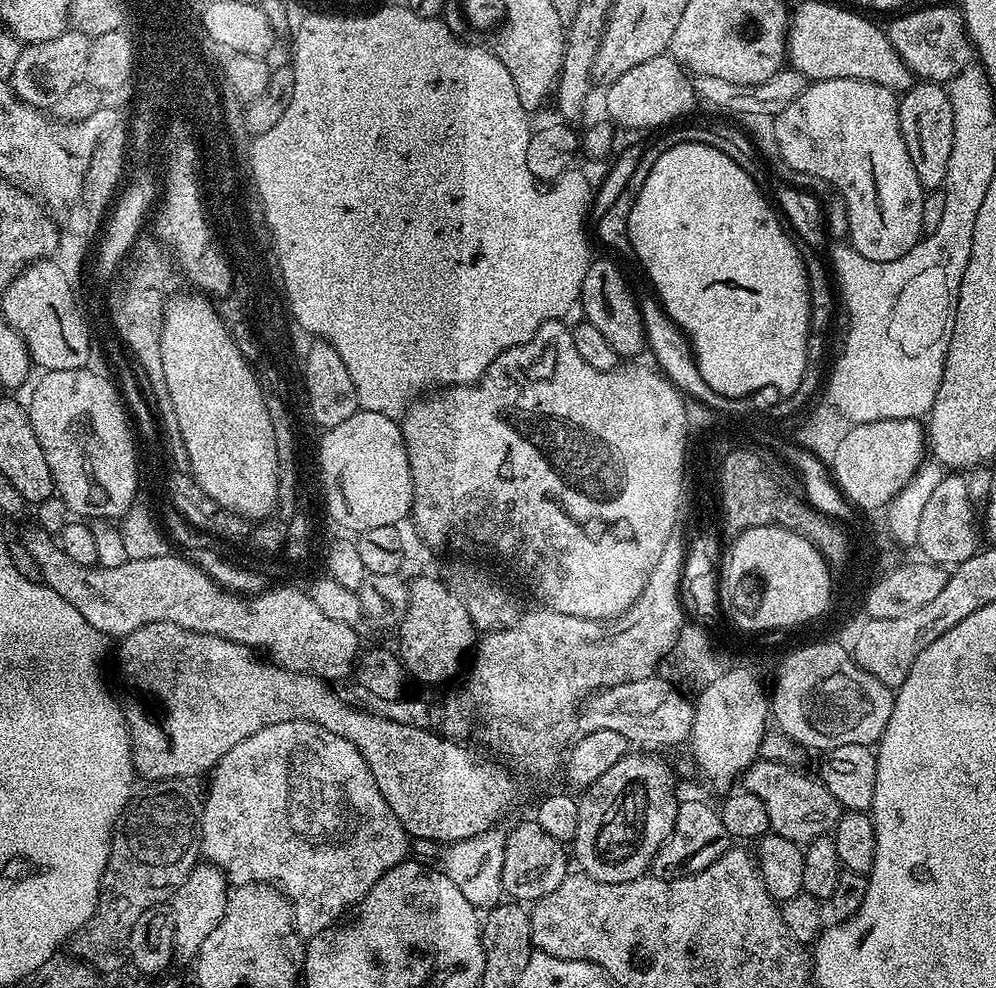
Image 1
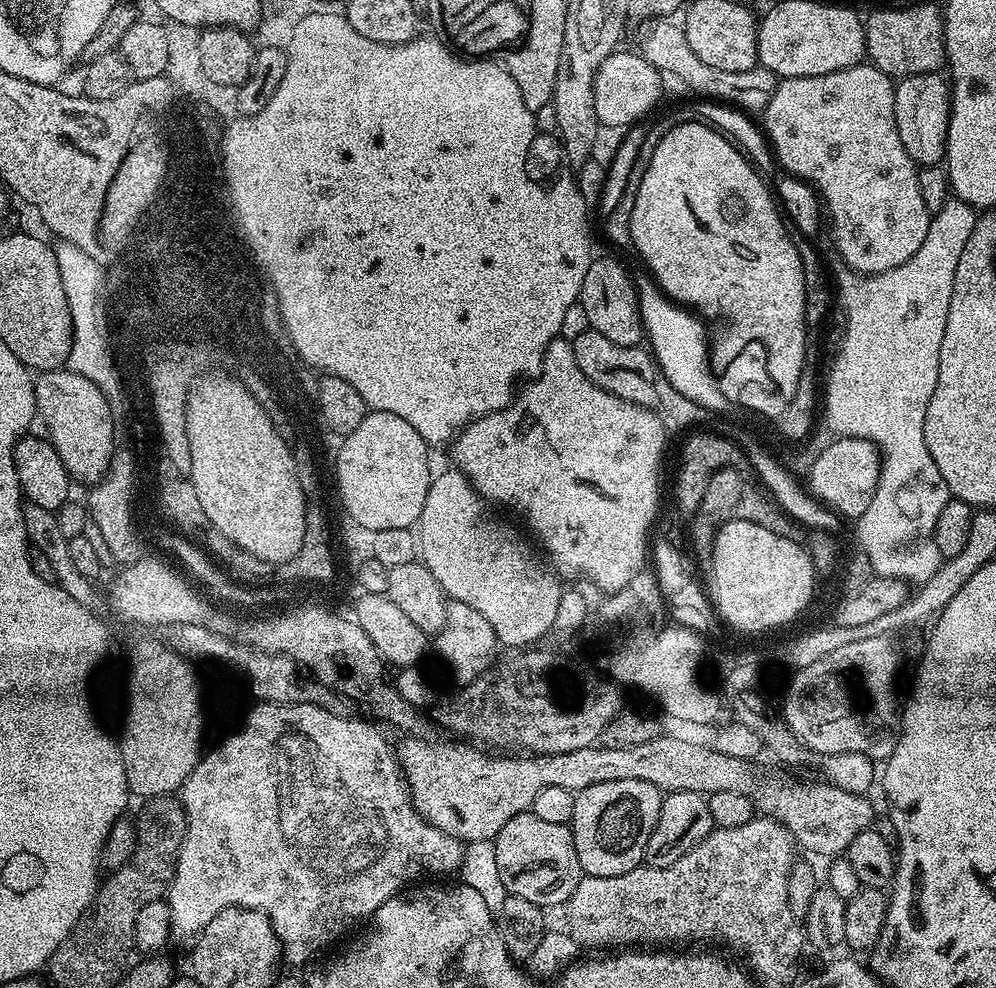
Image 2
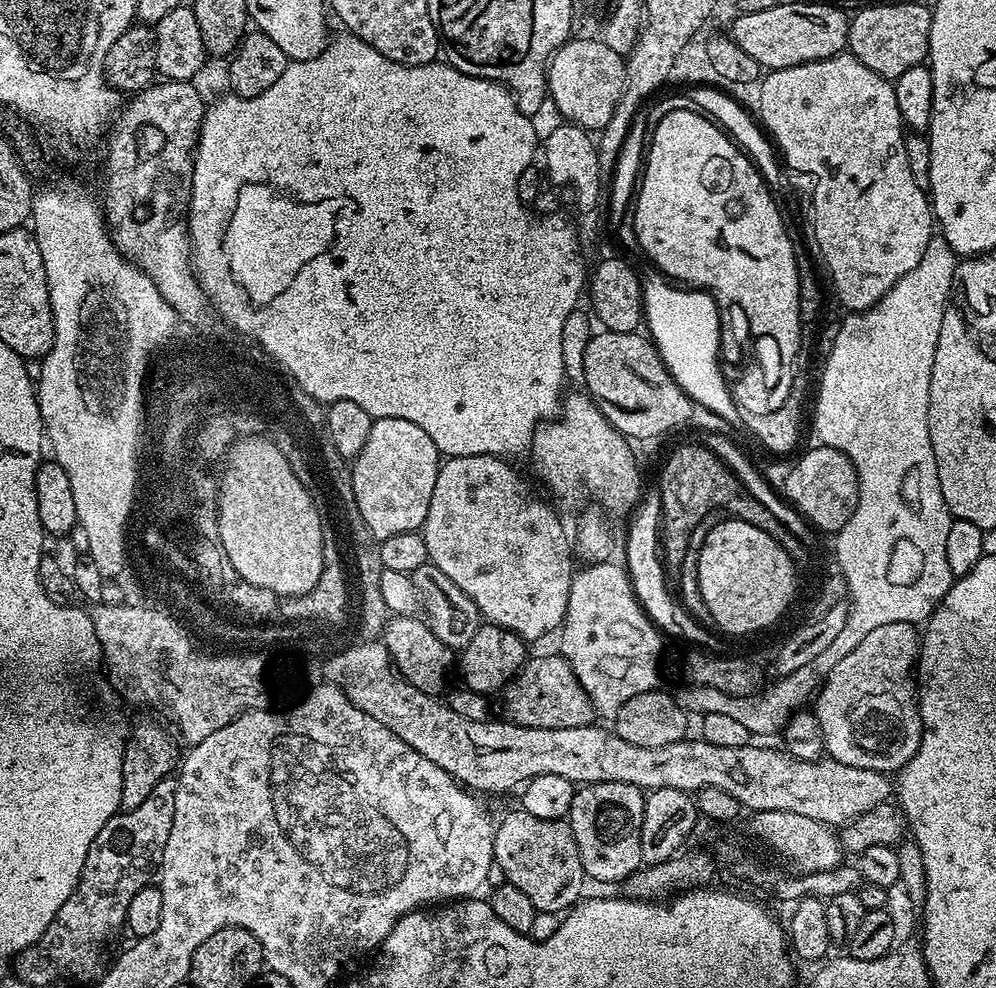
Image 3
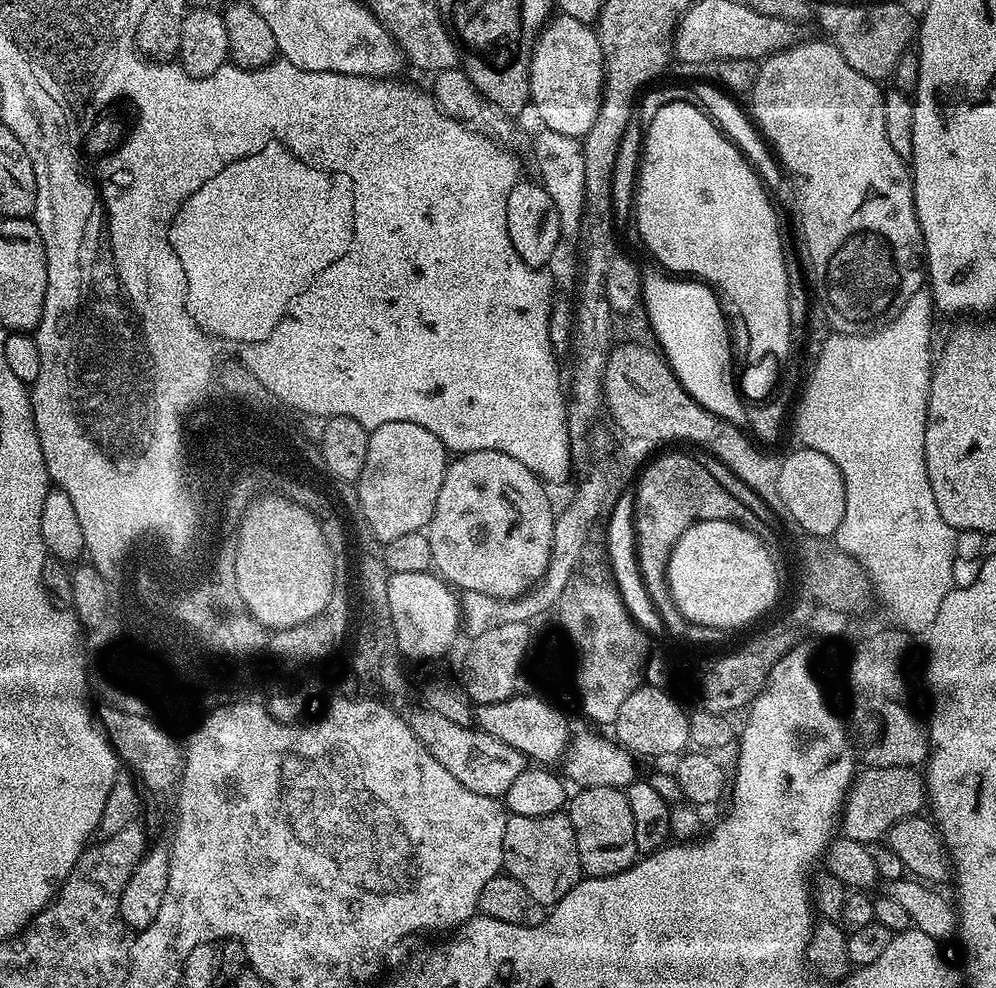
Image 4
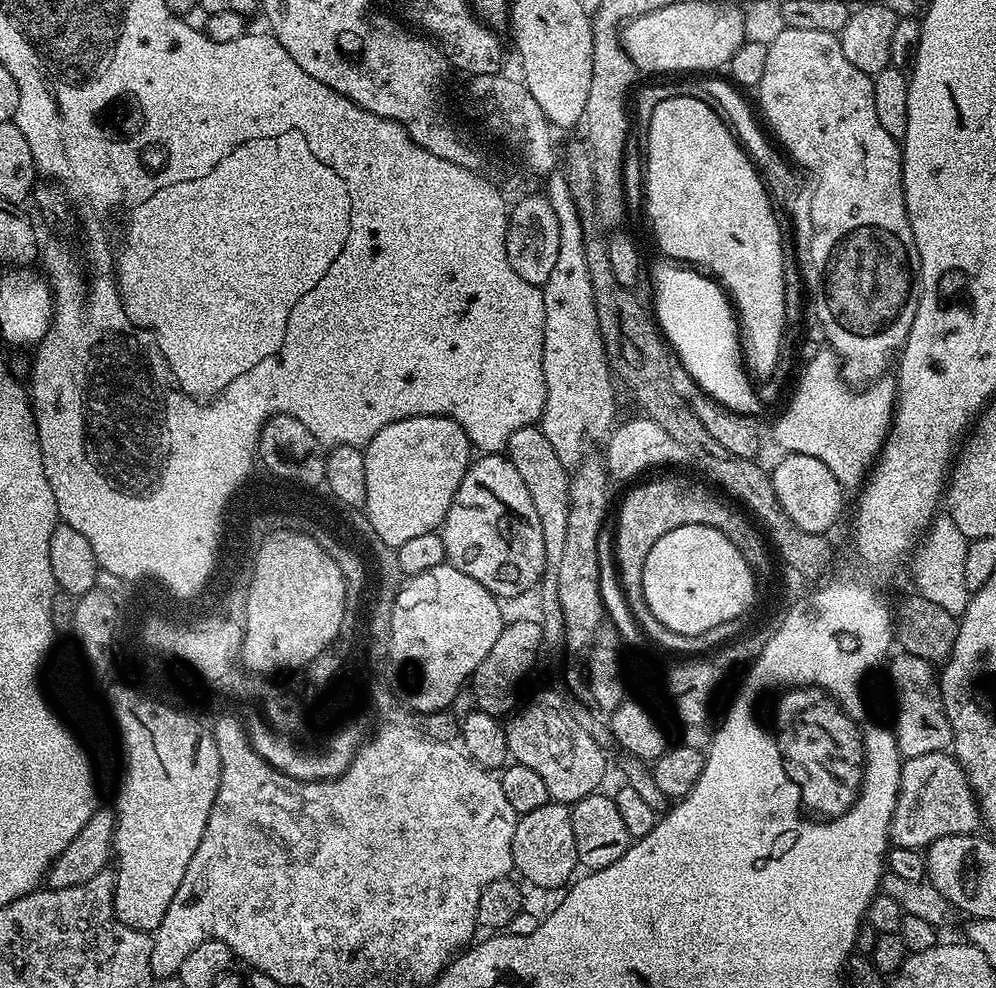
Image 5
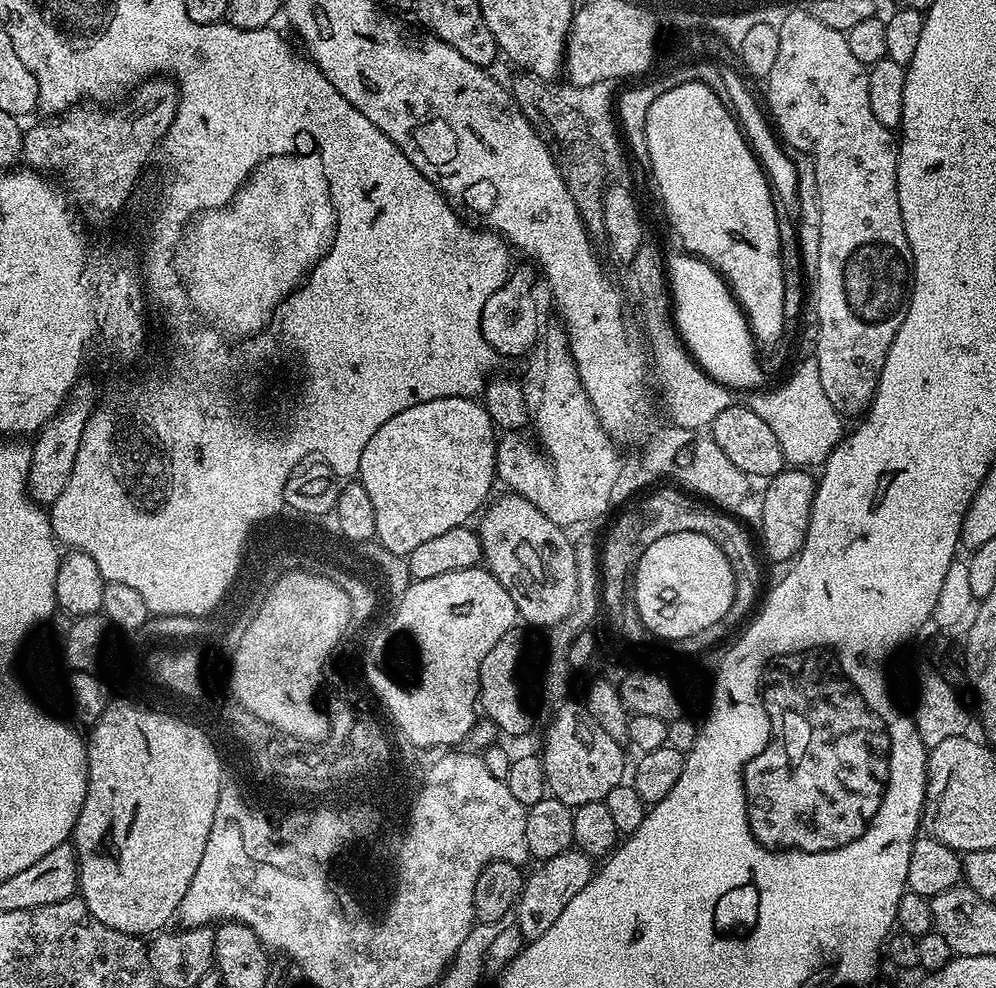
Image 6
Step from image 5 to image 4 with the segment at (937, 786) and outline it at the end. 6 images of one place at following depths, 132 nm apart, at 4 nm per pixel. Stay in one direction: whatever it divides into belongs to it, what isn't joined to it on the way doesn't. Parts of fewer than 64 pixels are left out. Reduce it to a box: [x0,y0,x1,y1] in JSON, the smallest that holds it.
[842,766,928,845]

